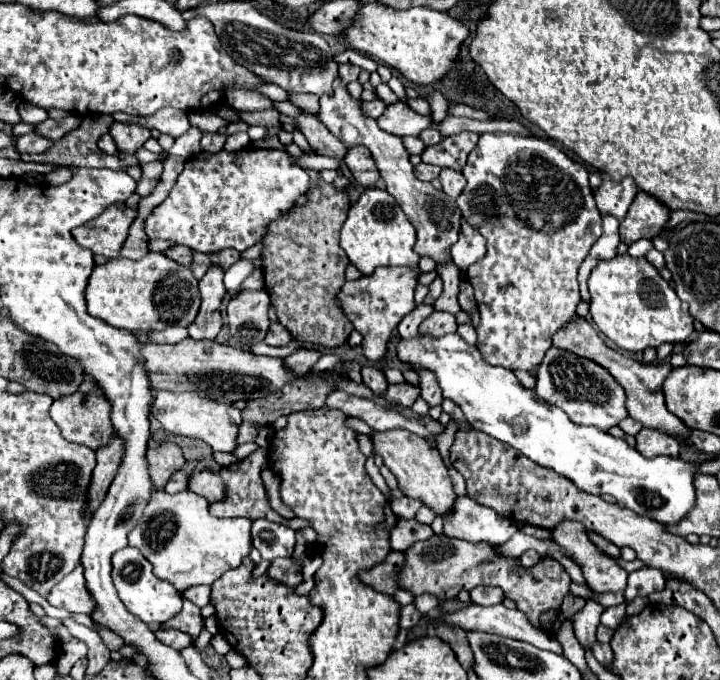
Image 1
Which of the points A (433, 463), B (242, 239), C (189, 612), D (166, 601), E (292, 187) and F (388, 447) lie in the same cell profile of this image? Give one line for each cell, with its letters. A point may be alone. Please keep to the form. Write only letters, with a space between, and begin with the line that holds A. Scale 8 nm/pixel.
A F
B E
C
D

